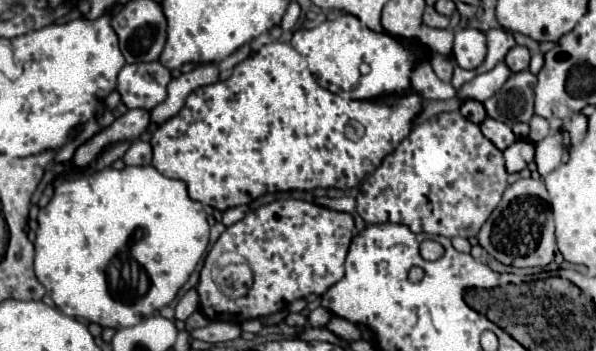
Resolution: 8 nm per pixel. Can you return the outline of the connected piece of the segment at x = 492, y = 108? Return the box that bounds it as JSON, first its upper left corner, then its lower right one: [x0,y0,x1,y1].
[483,70,537,126]

